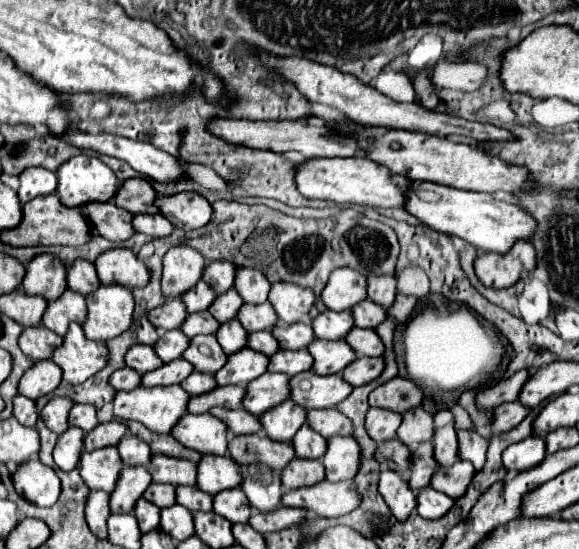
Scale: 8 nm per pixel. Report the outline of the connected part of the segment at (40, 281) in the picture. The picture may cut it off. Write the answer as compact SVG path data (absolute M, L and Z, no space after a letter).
M52 254L36 256L30 264L26 264L26 268L28 272L24 276L22 288L30 296L42 296L44 300L50 302L58 300L68 288L66 266L58 262L58 258Z

